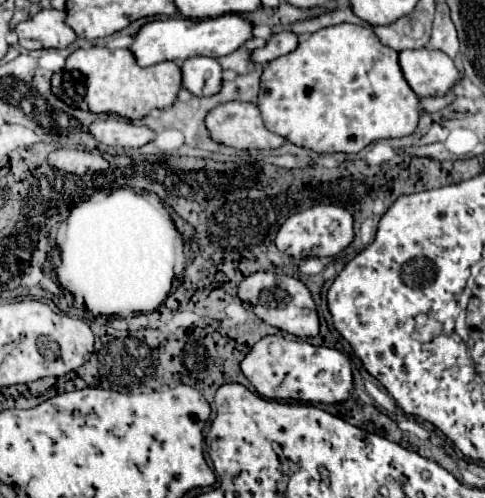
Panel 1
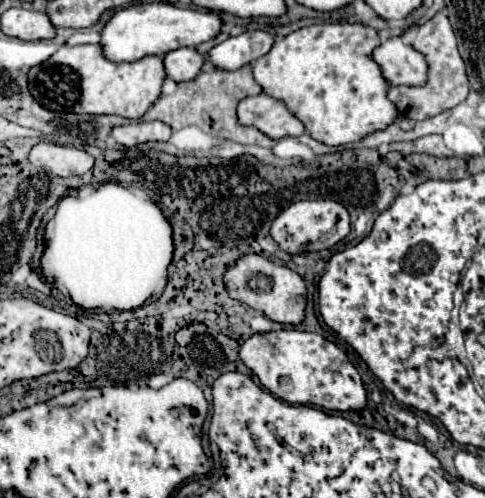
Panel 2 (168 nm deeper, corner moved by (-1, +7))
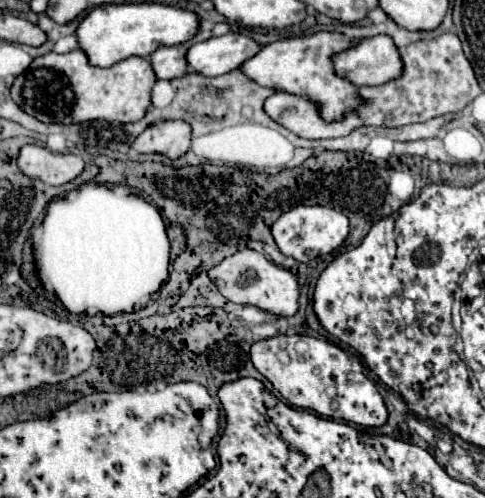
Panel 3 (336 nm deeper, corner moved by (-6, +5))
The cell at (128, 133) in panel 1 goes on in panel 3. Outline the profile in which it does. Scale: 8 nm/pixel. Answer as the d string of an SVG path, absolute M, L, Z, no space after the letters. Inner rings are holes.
M171 120L171 122L157 122L145 132L141 132L135 142L133 150L137 152L157 152L167 158L179 158L183 156L191 146L191 128L183 120Z

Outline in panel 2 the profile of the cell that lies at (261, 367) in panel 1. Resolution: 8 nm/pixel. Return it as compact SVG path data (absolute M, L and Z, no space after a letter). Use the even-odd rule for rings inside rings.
M276 330L266 334L254 334L240 346L240 358L260 378L262 386L284 402L320 406L320 388L322 388L324 410L360 412L366 408L368 392L362 384L358 370L352 366L344 350L340 350L334 342L324 340L320 334L298 332L298 330L294 332Z

